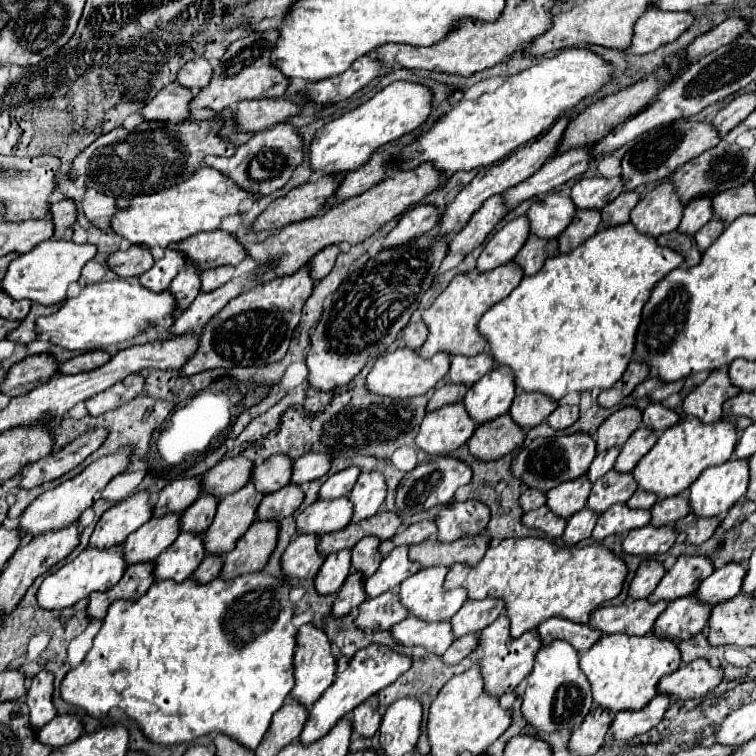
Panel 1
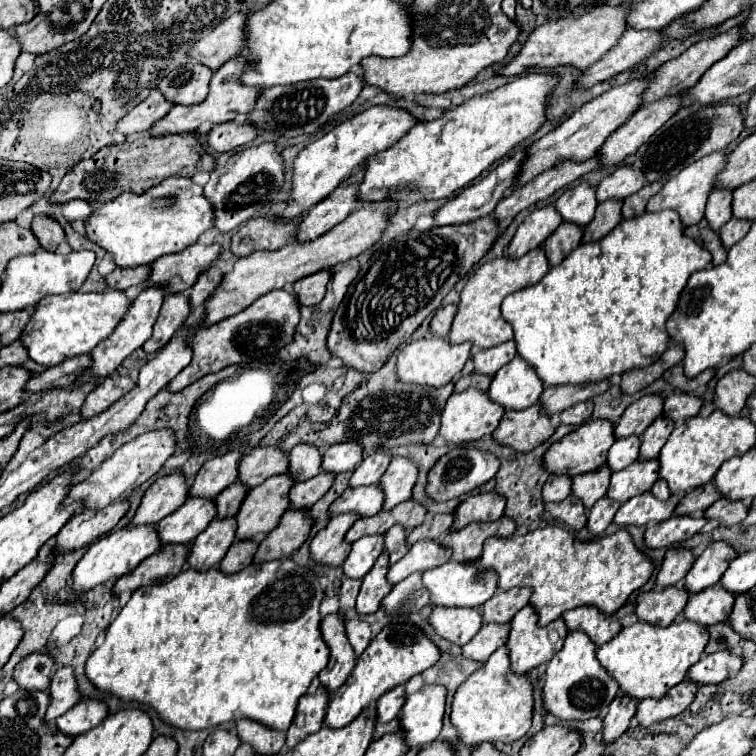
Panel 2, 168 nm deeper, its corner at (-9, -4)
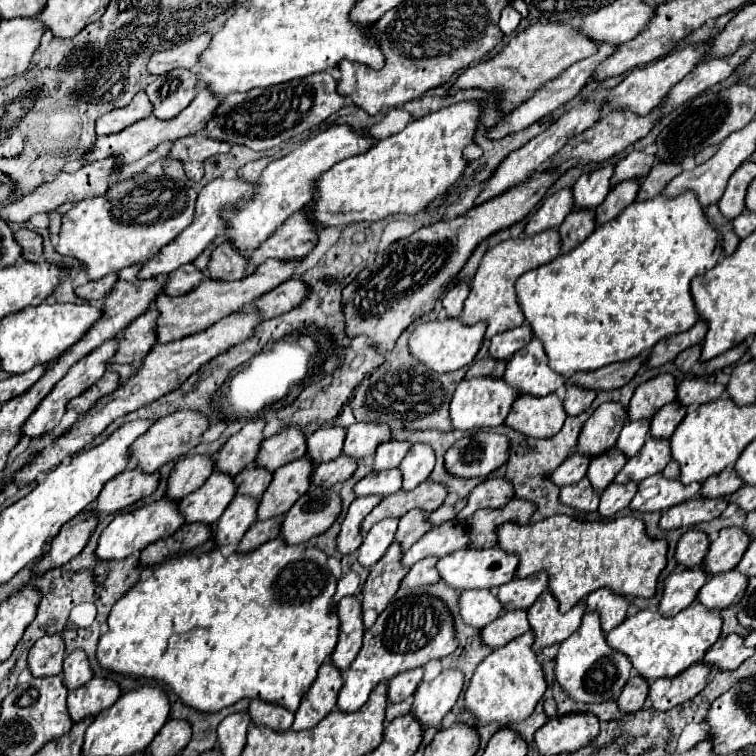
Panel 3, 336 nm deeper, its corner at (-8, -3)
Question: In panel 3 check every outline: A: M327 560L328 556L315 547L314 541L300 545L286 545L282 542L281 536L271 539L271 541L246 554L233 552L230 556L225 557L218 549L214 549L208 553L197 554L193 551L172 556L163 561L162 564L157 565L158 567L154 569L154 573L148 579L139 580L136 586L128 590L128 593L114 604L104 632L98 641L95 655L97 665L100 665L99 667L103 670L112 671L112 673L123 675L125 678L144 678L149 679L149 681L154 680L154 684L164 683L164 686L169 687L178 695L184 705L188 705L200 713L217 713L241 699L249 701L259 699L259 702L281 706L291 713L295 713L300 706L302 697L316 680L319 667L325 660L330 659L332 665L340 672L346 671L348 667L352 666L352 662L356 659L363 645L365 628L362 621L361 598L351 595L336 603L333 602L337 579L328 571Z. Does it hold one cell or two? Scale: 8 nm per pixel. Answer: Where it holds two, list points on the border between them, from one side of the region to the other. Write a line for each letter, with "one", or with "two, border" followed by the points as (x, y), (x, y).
A: two, border (336, 603), (334, 610), (339, 622), (338, 634), (336, 644), (329, 656), (330, 658)

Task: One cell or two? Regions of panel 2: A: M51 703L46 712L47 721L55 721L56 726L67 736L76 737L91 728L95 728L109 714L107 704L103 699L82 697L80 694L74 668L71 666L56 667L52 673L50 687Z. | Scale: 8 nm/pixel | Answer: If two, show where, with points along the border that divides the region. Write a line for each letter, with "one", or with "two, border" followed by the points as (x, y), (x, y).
A: two, border (81, 696), (72, 707), (61, 713), (55, 720)

